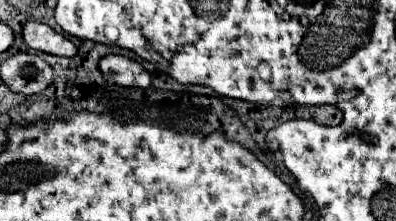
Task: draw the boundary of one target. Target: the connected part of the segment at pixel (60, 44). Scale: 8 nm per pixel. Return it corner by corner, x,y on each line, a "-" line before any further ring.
28,22
24,26
24,42
40,52
48,52
54,56
76,56
76,46
62,34
54,32
48,24
42,22

